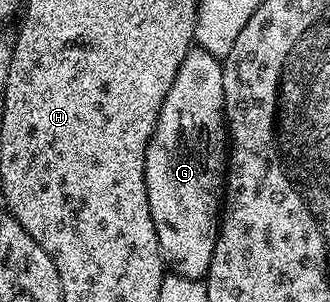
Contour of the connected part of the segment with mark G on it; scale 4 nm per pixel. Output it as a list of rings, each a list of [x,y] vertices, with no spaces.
[[[193,48],[182,60],[178,76],[160,109],[156,130],[146,148],[146,196],[167,269],[187,278],[203,279],[220,235],[226,181],[228,131],[224,116],[221,59]]]

